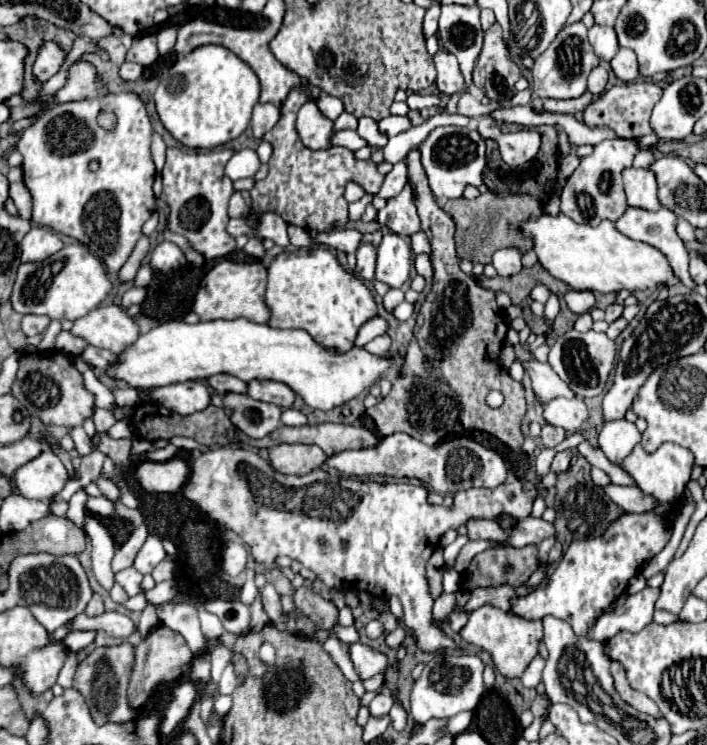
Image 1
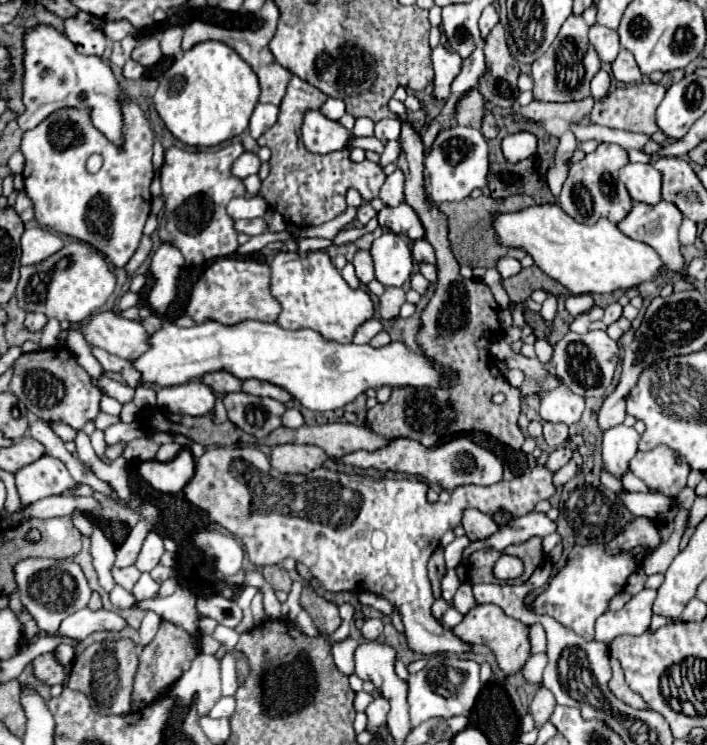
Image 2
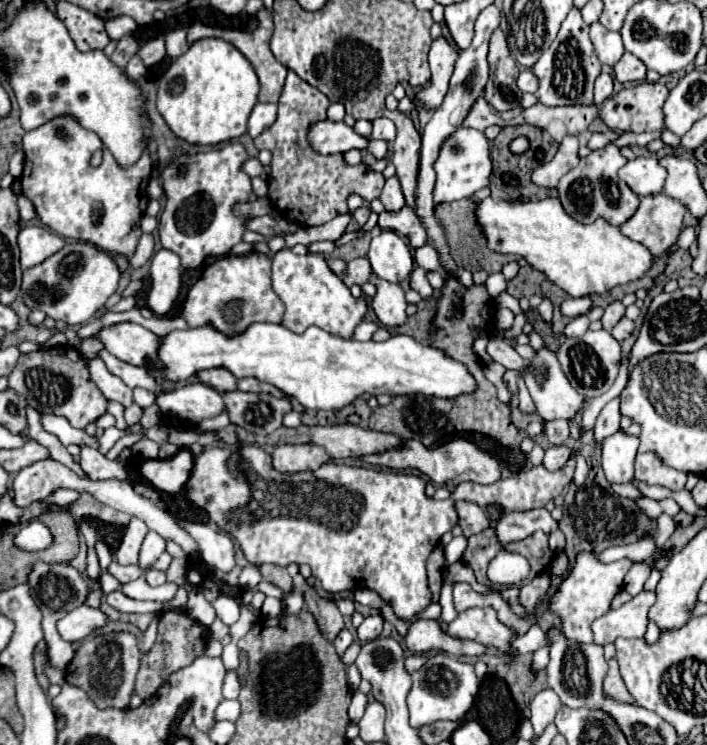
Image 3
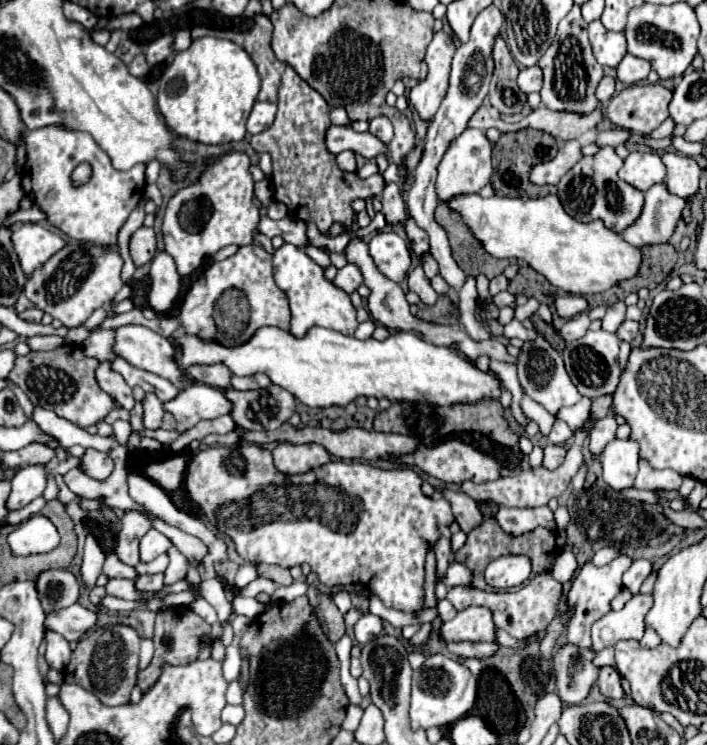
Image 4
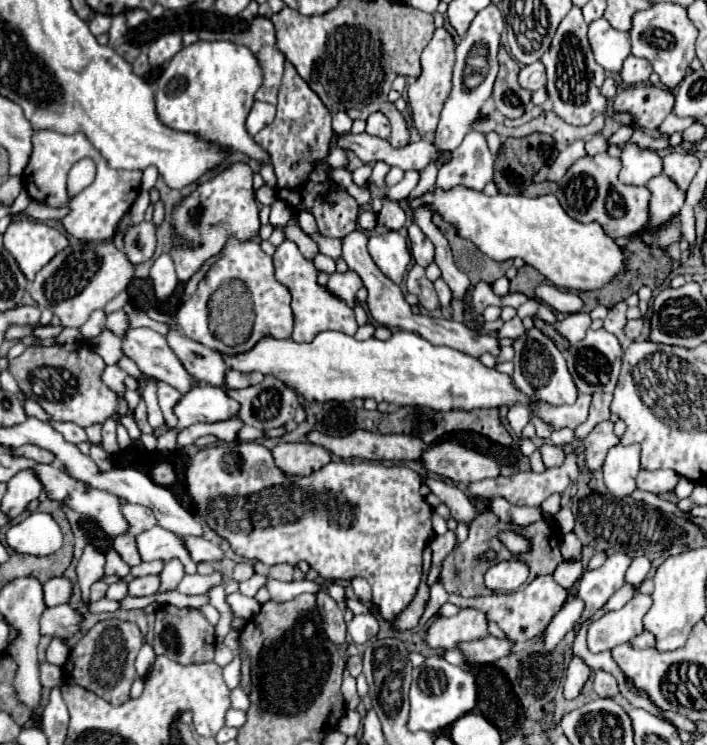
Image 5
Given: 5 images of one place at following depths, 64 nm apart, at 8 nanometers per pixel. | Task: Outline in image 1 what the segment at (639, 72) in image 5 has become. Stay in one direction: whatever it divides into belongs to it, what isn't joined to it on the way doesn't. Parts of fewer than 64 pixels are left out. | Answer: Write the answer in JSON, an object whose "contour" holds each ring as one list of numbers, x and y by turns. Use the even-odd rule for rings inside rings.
{"contour":[[620,48,610,64,612,64,616,78,622,80,622,82,634,82,640,76,636,54,630,48]]}

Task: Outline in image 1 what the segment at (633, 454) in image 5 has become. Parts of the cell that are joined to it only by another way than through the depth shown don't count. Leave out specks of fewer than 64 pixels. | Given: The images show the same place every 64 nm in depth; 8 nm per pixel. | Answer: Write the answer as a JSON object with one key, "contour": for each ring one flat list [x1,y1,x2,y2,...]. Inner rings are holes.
{"contour":[[620,418,604,422,598,436,598,444,612,464,620,464,620,460,624,460,624,456,632,452,632,448,640,442,640,438,642,436,636,424,628,422,626,418]]}

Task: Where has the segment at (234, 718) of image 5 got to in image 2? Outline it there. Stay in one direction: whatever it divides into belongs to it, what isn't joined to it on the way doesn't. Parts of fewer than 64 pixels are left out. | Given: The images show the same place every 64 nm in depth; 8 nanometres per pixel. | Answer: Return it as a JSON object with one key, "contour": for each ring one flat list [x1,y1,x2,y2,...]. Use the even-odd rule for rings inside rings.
{"contour":[[220,698,214,704,214,708,210,710,210,716,212,718,230,718,234,714,234,708,236,708,234,698]]}

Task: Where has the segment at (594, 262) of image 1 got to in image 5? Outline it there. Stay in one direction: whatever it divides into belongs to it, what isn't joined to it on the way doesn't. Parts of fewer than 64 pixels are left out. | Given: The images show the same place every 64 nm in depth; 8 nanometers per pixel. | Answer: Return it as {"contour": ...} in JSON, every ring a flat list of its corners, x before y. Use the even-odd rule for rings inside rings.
{"contour":[[436,188,434,194,424,194,414,200,412,206,420,202,440,212,444,220,458,228,460,236,472,240,488,258,498,262,522,258,558,288,598,290,620,276,628,266,624,248,618,246,598,222,582,224,572,220,554,194,538,198,506,194,484,196,470,188,452,188,448,192]]}

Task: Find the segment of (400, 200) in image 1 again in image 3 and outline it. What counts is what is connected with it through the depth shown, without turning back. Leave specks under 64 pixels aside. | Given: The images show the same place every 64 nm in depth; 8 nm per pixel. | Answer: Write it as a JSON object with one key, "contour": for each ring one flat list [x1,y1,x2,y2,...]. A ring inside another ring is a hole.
{"contour":[[404,206,398,212,382,212,378,218,378,224,382,230,394,230,398,234,404,234,412,248,420,248,424,244,428,244,428,234,420,222,420,218,416,216,416,212,410,206]]}

